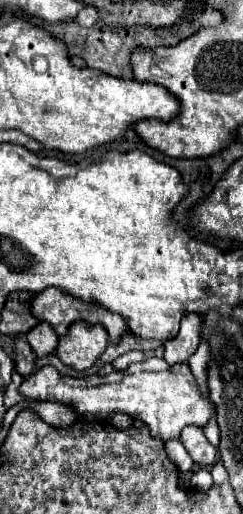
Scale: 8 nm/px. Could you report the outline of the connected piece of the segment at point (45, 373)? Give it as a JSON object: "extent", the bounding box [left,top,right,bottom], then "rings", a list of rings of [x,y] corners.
{"extent":[19,356,215,440],"rings":[[[147,356],[143,362],[131,364],[123,372],[113,372],[103,378],[97,374],[91,378],[71,378],[59,374],[53,366],[45,366],[27,376],[19,392],[35,402],[51,400],[67,404],[87,420],[107,420],[113,410],[125,412],[145,422],[151,434],[161,436],[161,440],[179,438],[179,432],[189,424],[203,428],[215,416],[215,404],[201,394],[191,368],[187,364],[169,366],[163,358],[155,356]]]}

